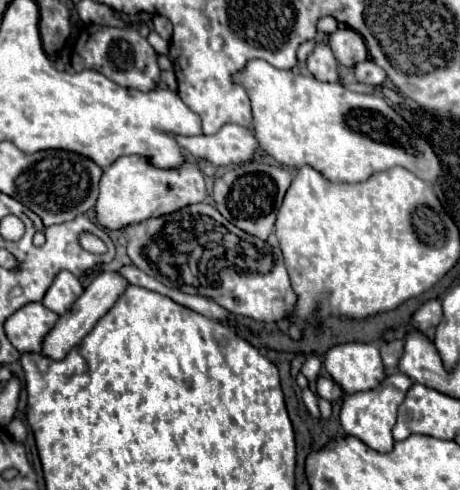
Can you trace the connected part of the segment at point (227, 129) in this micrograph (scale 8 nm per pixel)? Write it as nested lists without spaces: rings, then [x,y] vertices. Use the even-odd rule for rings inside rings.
[[[224,125],[214,135],[176,135],[170,133],[182,151],[194,159],[206,161],[214,167],[226,167],[250,161],[258,151],[258,143],[250,129],[240,125]]]

